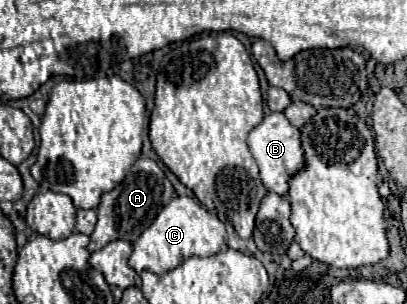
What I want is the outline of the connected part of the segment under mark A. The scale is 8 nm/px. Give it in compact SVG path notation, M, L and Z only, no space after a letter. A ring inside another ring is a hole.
M138 158L128 176L114 190L102 196L98 206L98 222L96 222L96 210L78 210L76 230L86 236L92 234L88 244L90 252L104 248L112 240L134 242L152 224L152 220L156 220L160 208L164 208L164 204L168 204L172 198L174 198L174 186L166 178L164 170L150 158Z

